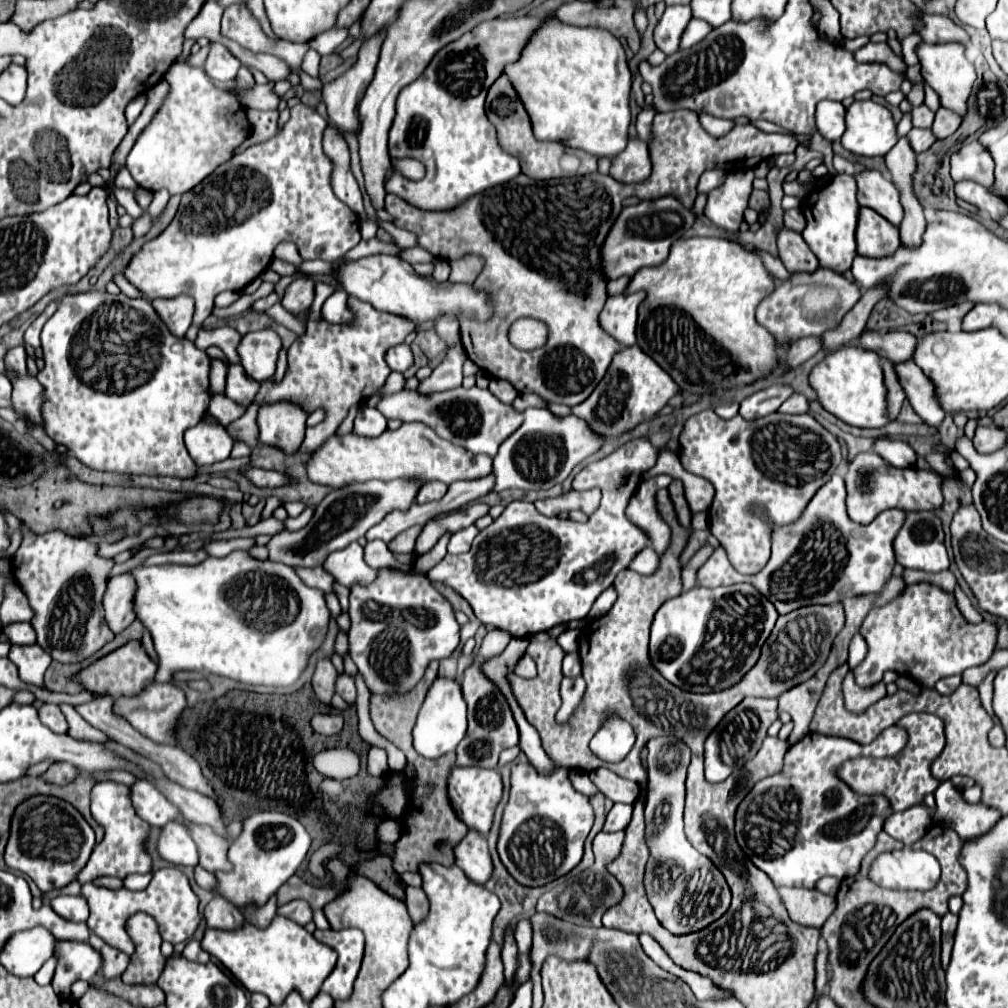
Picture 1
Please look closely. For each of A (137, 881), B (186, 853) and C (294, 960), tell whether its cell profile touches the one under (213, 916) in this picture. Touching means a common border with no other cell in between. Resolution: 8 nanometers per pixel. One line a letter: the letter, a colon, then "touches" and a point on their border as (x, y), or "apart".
A: apart
B: apart
C: touches (226, 929)

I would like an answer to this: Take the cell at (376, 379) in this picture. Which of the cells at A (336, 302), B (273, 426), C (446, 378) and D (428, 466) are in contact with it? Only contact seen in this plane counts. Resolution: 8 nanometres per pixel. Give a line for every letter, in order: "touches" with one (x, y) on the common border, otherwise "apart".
A: touches (344, 321)
B: touches (288, 402)
C: apart
D: touches (322, 445)

